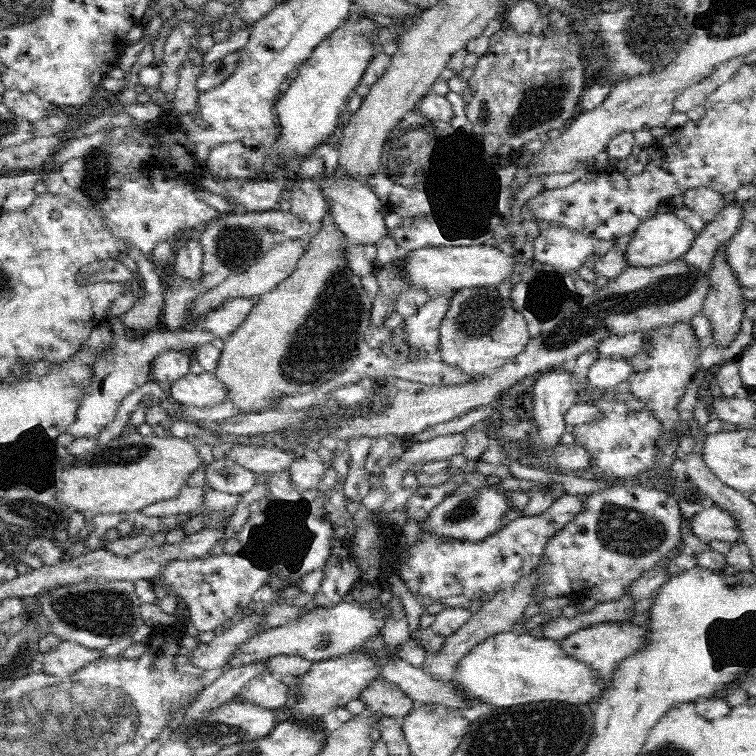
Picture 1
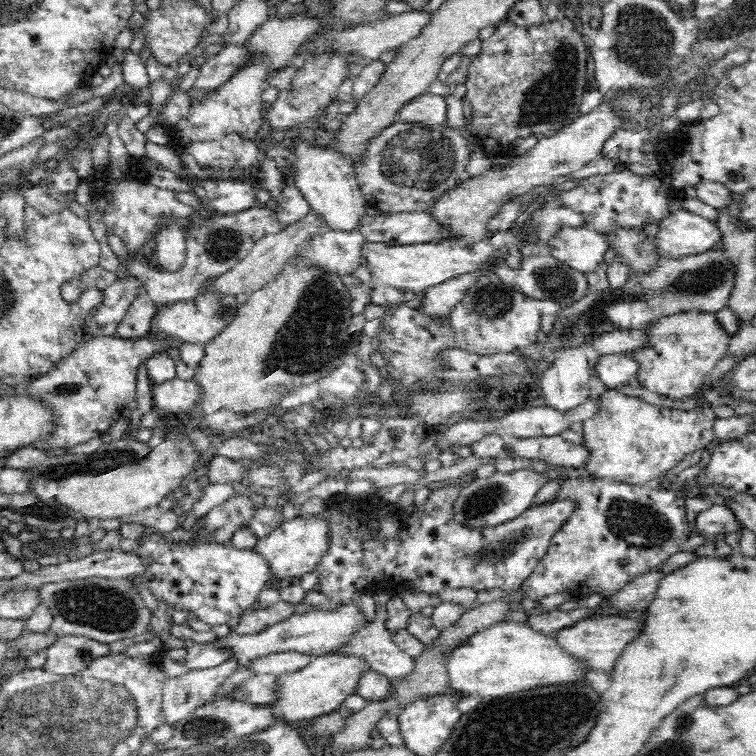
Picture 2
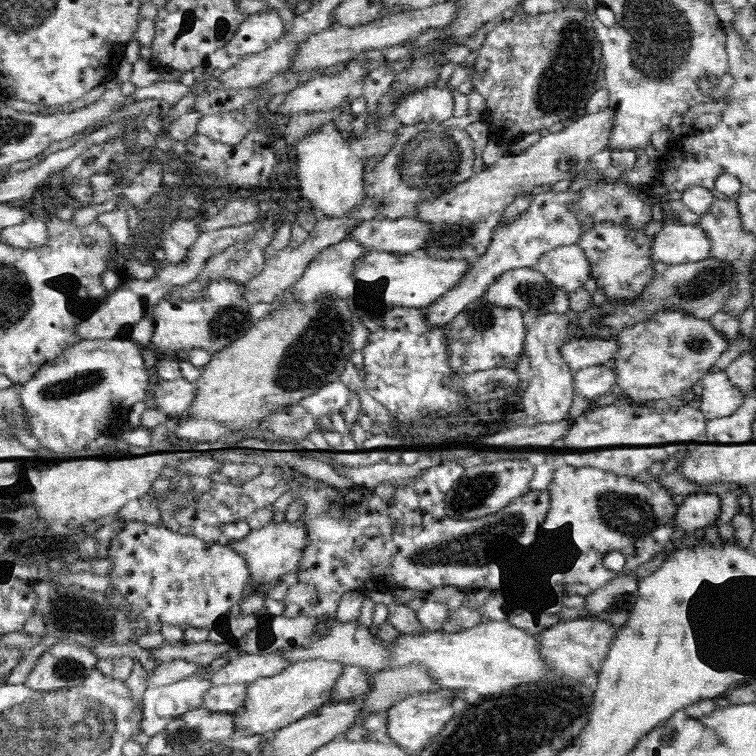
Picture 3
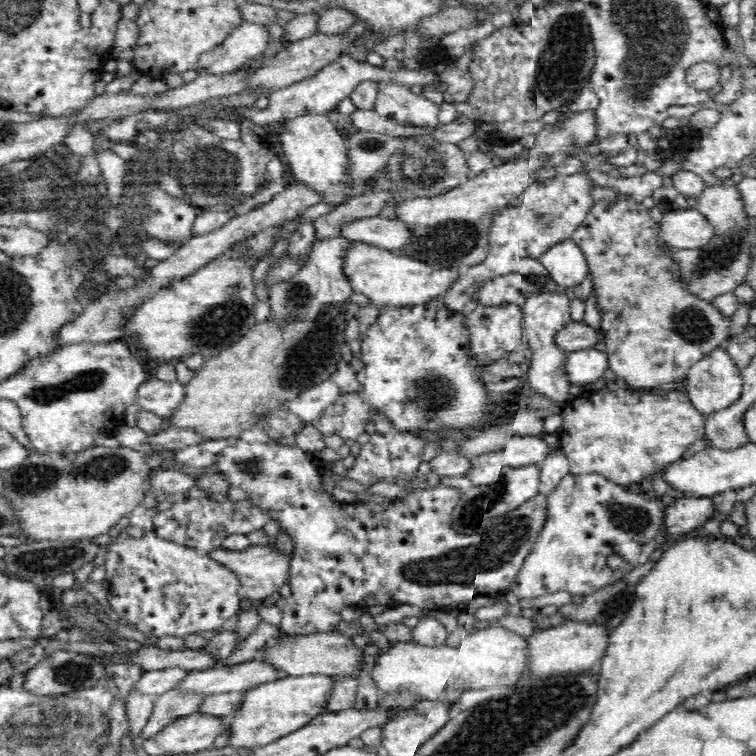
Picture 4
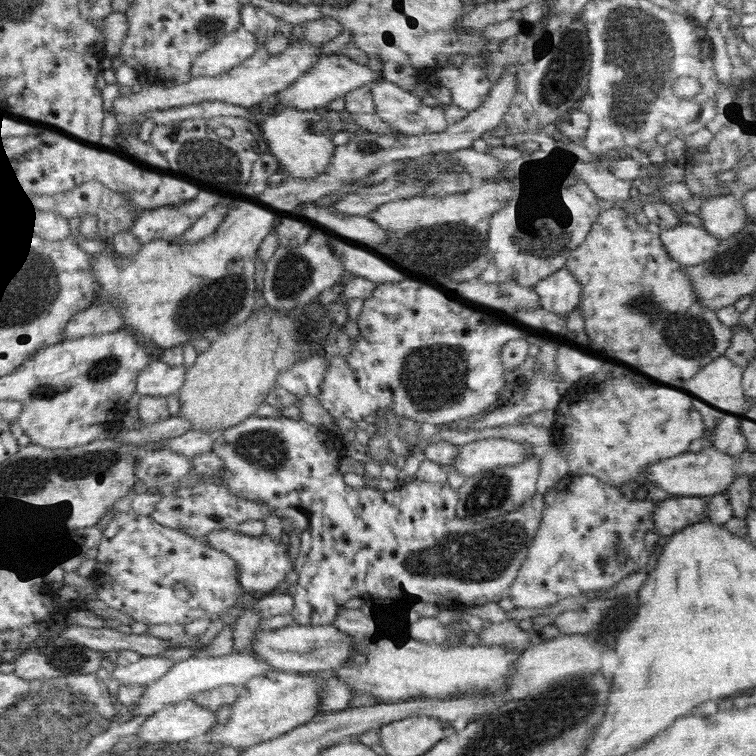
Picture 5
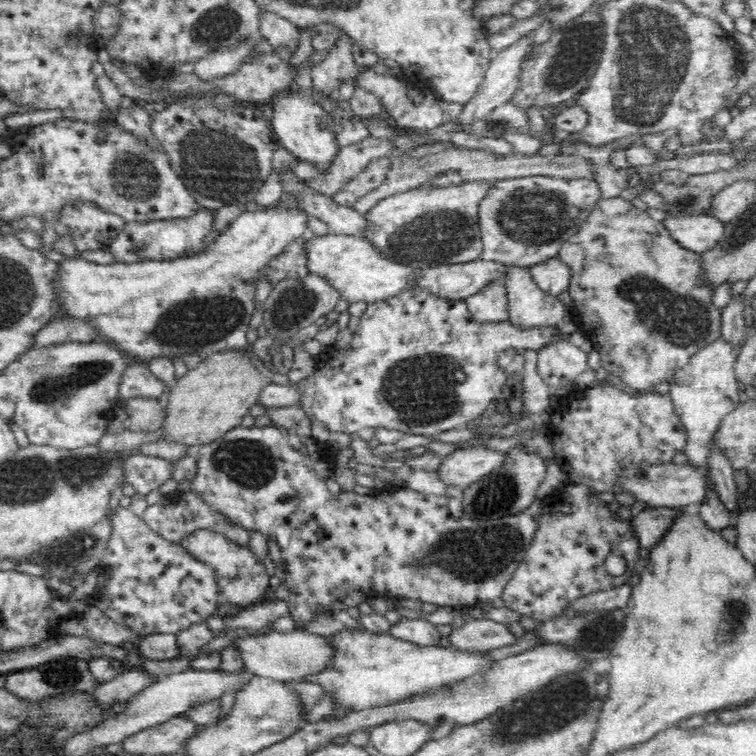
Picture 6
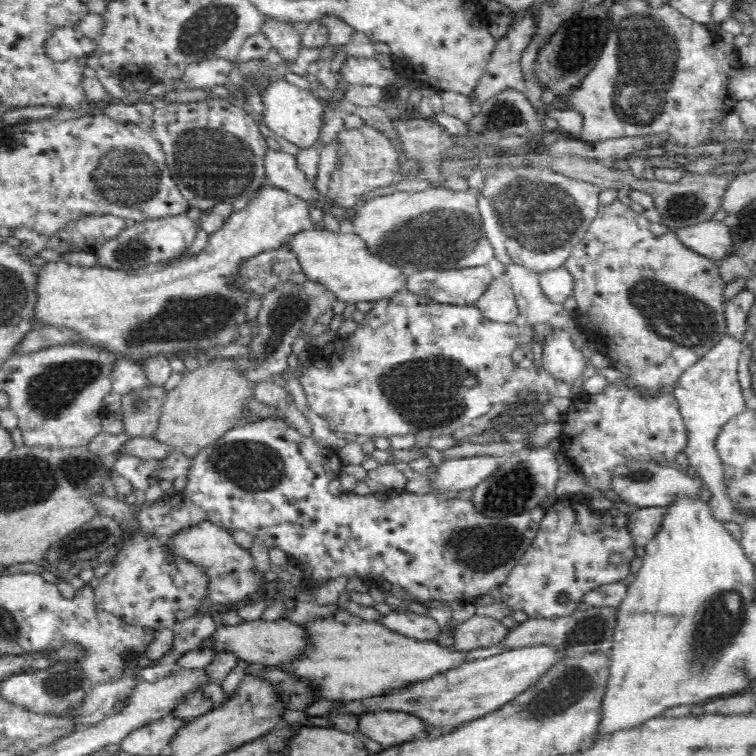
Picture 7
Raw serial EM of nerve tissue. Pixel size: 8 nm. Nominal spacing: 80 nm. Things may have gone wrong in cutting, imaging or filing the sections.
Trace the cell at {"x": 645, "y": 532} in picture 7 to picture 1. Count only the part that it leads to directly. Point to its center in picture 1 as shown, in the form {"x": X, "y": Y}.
{"x": 714, "y": 524}

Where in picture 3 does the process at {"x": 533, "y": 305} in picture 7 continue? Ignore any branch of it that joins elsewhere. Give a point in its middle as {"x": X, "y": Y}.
{"x": 548, "y": 398}

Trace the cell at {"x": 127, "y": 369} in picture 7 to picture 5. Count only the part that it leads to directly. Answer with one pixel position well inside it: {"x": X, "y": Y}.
{"x": 155, "y": 378}

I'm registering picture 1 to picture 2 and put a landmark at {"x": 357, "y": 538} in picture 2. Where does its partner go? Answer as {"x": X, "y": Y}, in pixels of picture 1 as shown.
{"x": 347, "y": 544}

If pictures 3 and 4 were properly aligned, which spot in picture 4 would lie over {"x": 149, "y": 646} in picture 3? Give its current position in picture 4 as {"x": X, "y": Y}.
{"x": 155, "y": 650}

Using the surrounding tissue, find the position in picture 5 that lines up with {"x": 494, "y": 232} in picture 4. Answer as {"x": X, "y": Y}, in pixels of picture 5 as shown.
{"x": 494, "y": 240}

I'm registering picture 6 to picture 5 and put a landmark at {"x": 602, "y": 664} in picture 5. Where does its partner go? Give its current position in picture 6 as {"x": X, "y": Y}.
{"x": 595, "y": 671}

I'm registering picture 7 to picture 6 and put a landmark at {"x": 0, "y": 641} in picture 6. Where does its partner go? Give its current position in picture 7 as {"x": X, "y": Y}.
{"x": 5, "y": 642}

